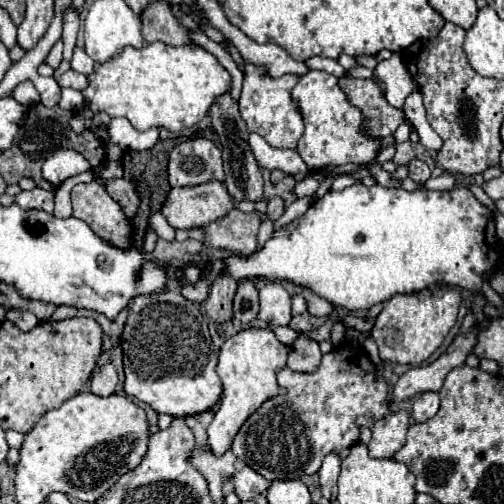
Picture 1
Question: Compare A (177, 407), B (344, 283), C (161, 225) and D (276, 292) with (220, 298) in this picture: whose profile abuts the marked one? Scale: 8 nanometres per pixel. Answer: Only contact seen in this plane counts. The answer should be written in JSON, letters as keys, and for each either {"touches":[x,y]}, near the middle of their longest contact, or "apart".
{"A":{"touches":[203,312]},"B":{"touches":[230,274]},"C":"apart","D":"apart"}

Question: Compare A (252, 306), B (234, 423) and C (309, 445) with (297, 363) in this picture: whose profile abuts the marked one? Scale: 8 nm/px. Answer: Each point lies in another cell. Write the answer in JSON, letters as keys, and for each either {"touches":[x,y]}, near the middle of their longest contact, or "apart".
{"A":"apart","B":{"touches":[287,356]},"C":{"touches":[304,371]}}

